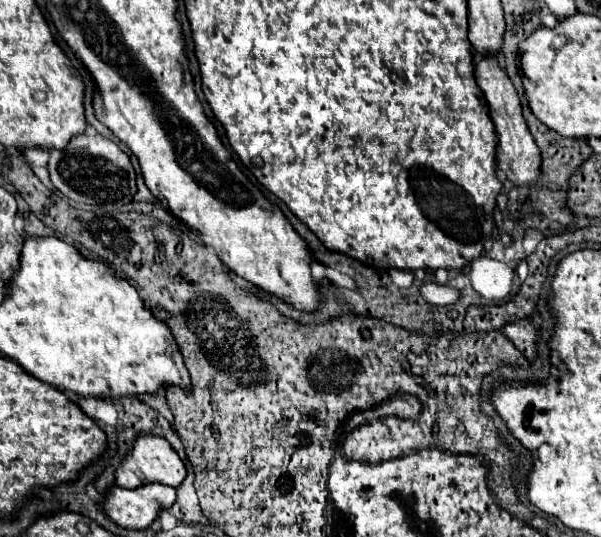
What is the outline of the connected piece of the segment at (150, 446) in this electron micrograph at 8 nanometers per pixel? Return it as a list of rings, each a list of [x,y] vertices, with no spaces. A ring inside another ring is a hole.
[[[139,434],[133,440],[133,448],[125,454],[119,468],[115,470],[115,484],[123,488],[137,488],[143,482],[159,482],[177,488],[185,480],[185,476],[187,476],[185,464],[177,456],[177,452],[173,452],[171,444],[165,438],[155,434]]]

